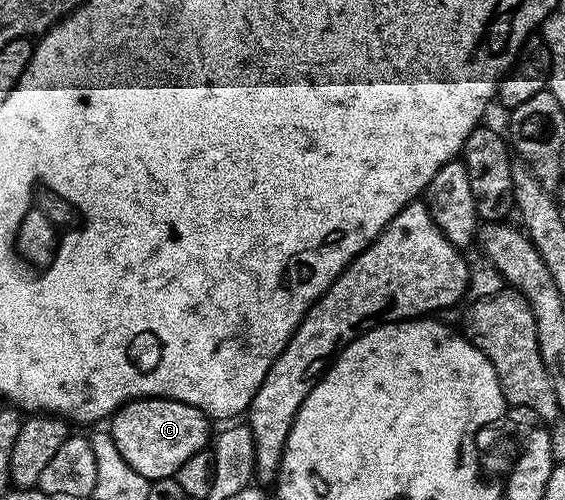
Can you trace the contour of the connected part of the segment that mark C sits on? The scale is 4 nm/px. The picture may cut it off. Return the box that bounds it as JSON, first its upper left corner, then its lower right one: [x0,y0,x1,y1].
[108,398,212,482]

